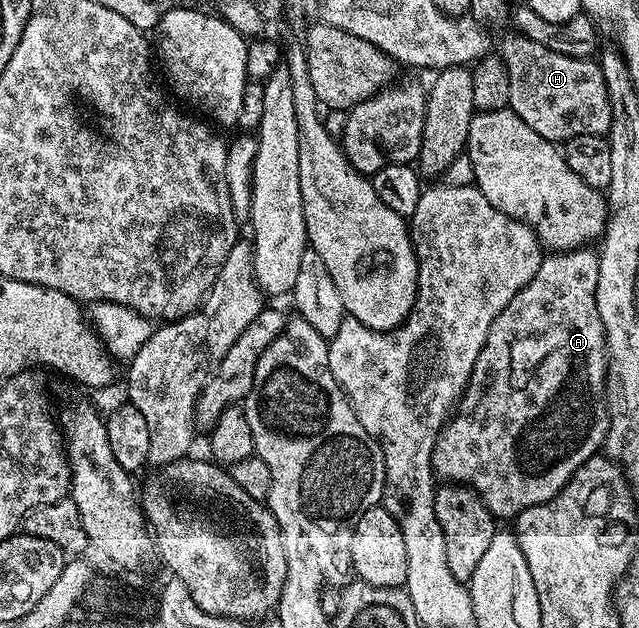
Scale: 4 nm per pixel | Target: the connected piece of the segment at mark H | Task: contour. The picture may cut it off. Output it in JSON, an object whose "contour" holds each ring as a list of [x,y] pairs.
{"contour":[[[511,32],[497,46],[497,53],[509,72],[509,108],[533,132],[556,144],[582,134],[606,135],[611,126],[611,105],[603,67],[598,61],[553,52],[518,32]]]}

